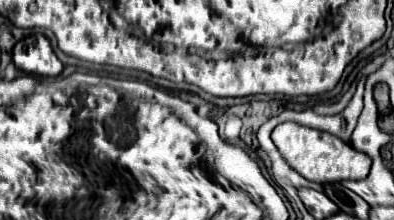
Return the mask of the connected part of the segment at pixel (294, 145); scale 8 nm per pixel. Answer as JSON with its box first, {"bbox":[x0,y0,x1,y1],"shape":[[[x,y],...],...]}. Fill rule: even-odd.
{"bbox":[271,122,371,182],"shape":[[[283,122],[279,124],[271,134],[273,144],[281,152],[281,156],[287,160],[289,166],[293,166],[301,176],[305,176],[311,182],[343,182],[343,180],[361,180],[369,174],[371,158],[365,152],[355,150],[351,144],[343,142],[341,138],[321,132],[315,128],[301,126],[297,122]]]}

